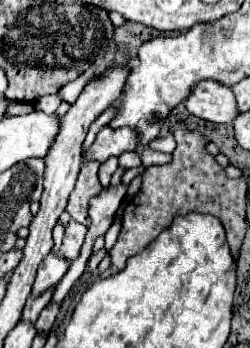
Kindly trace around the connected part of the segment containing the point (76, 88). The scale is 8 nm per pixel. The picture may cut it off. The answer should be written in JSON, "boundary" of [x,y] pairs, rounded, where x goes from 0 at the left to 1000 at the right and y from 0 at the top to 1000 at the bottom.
{"boundary":[[[368,181],[364,193],[340,210],[324,213],[300,233],[272,239],[236,261],[248,276],[248,287],[292,299],[320,267],[328,264],[336,247],[368,227],[376,207],[388,195],[384,181]]]}

